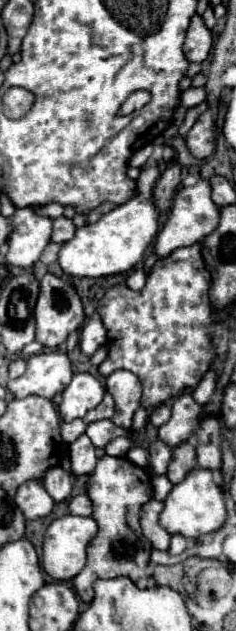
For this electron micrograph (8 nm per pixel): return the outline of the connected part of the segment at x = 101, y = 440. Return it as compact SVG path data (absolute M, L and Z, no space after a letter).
M96 420L86 428L86 434L96 448L104 448L110 440L118 436L126 436L126 430L118 428L112 420Z

